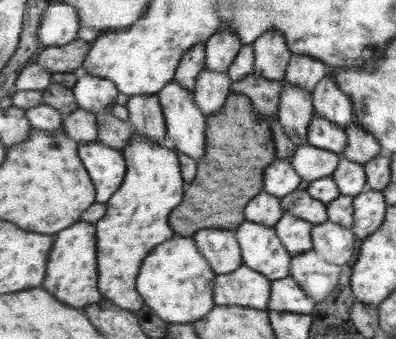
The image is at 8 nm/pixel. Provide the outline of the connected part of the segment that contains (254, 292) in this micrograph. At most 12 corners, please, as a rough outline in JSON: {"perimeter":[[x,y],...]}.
{"perimeter":[[243,266],[218,274],[218,306],[262,310],[270,280]]}

